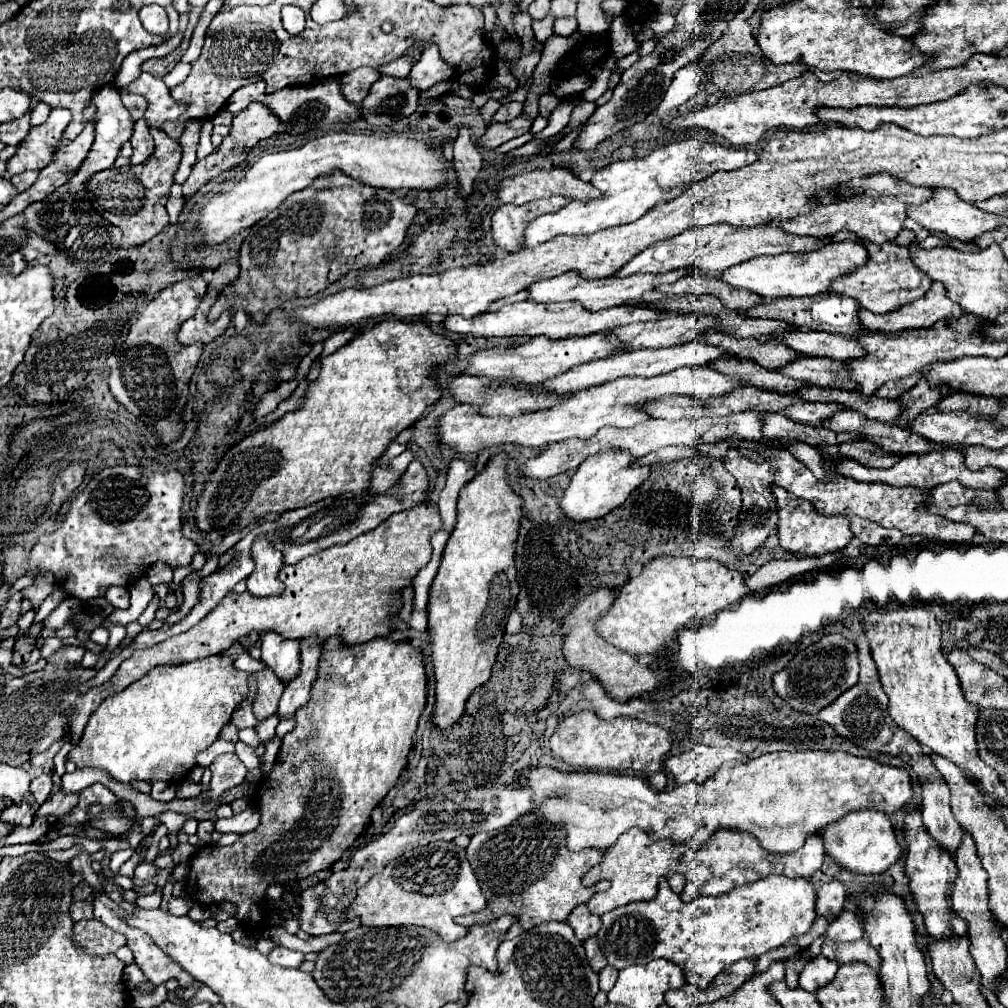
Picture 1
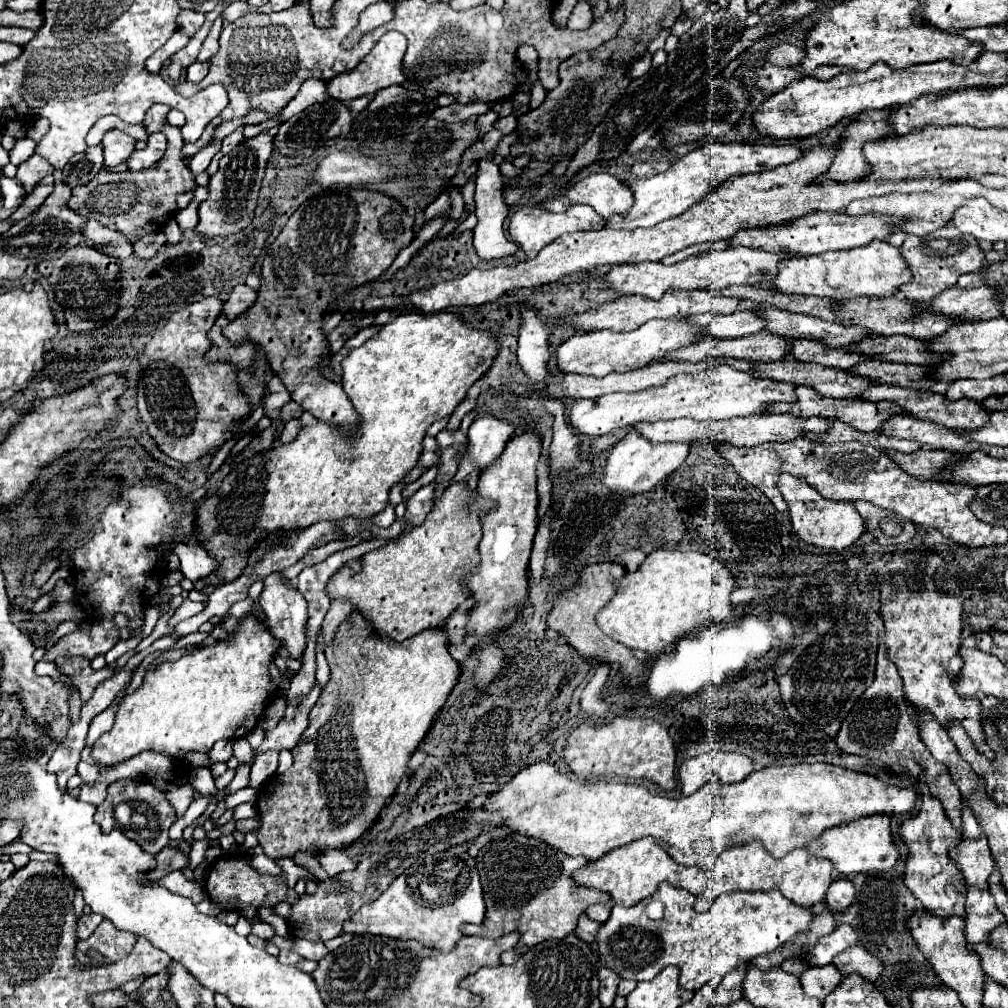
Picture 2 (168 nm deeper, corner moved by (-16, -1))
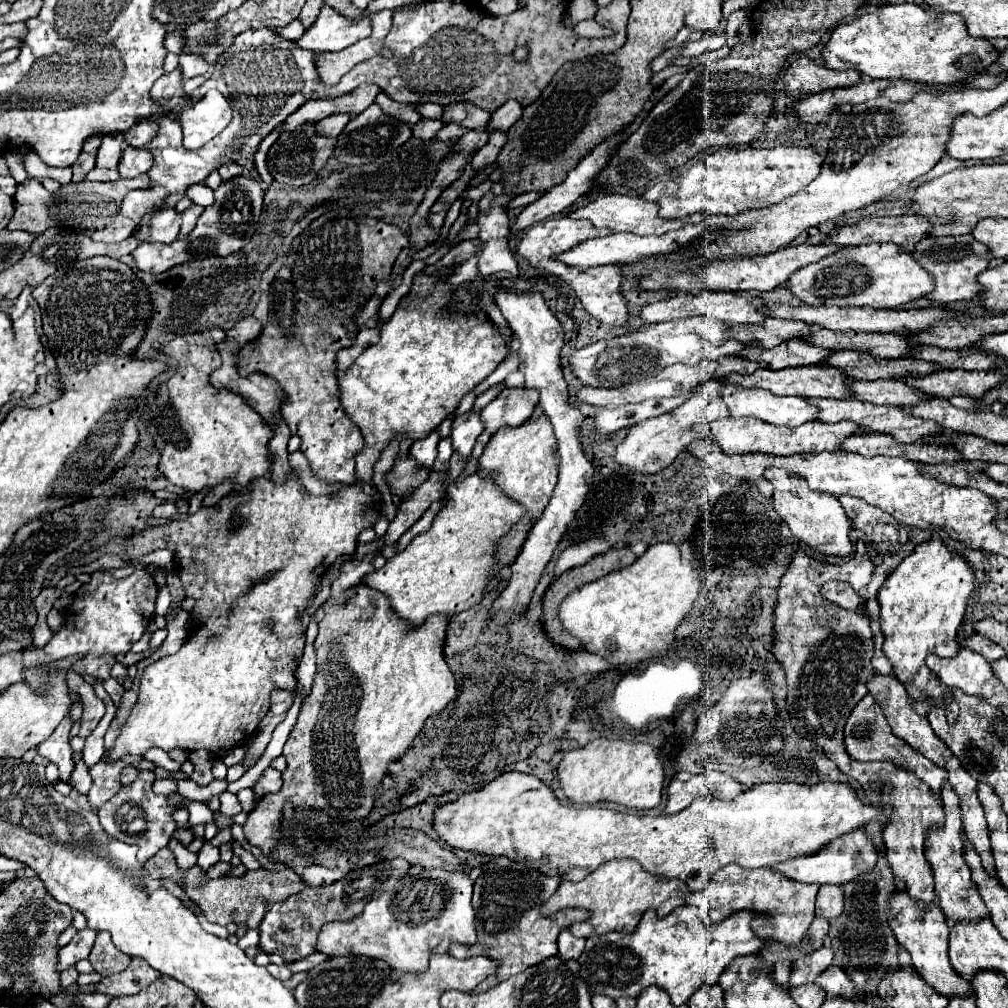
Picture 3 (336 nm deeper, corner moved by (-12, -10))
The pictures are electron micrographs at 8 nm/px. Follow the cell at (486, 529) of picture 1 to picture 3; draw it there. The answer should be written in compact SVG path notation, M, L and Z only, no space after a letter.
M542 414L536 422L524 422L518 428L504 428L484 448L484 454L480 456L478 470L488 474L488 478L514 502L524 506L522 518L510 528L510 532L498 540L496 554L494 554L494 566L490 568L490 580L496 580L504 566L510 566L516 556L520 554L524 540L528 536L528 530L532 528L532 518L538 520L544 508L550 502L552 490L556 486L556 438L552 432L552 424Z

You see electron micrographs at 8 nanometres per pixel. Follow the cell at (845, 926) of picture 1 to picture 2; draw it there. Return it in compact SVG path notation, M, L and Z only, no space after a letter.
M846 923L838 925L832 933L818 939L818 943L814 945L814 949L810 953L808 965L828 965L828 963L832 963L832 959L838 953L842 953L846 947L856 945L856 939L858 939L856 929L852 929Z

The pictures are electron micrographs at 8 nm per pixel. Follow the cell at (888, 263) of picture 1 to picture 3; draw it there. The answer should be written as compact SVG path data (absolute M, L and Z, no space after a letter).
M972 234L950 236L950 238L924 238L916 244L916 250L912 250L910 254L912 254L912 258L916 258L916 262L924 270L928 270L928 274L934 276L934 290L930 294L926 294L926 298L936 304L942 304L942 306L958 302L958 300L968 302L968 300L976 298L980 294L976 276L988 268L988 262L992 258L988 248L980 242L976 242L972 238Z

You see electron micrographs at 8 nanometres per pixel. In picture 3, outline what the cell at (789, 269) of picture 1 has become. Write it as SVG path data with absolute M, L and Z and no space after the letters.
M896 244L842 248L820 262L796 270L796 274L788 278L788 290L808 306L872 306L876 310L884 310L912 302L928 294L932 288L932 276L910 254L900 252Z

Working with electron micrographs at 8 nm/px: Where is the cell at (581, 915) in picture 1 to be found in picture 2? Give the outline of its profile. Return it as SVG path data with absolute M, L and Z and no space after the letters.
M580 915L578 925L576 925L576 929L574 929L574 935L580 937L582 941L586 941L588 945L594 945L594 939L596 939L598 929L600 929L600 923L590 921L586 915Z

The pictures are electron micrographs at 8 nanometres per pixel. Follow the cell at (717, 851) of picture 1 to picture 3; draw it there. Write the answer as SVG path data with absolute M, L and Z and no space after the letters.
M724 866L708 880L704 892L696 892L688 896L688 904L694 904L700 910L700 918L704 924L718 924L730 912L744 910L744 908L754 912L768 912L772 916L772 924L764 924L764 932L758 932L758 936L774 938L784 944L796 944L804 938L808 926L814 920L814 902L816 902L818 888L820 886L808 886L792 878L784 878L784 874L772 868L742 870L742 874L732 878L730 866Z

